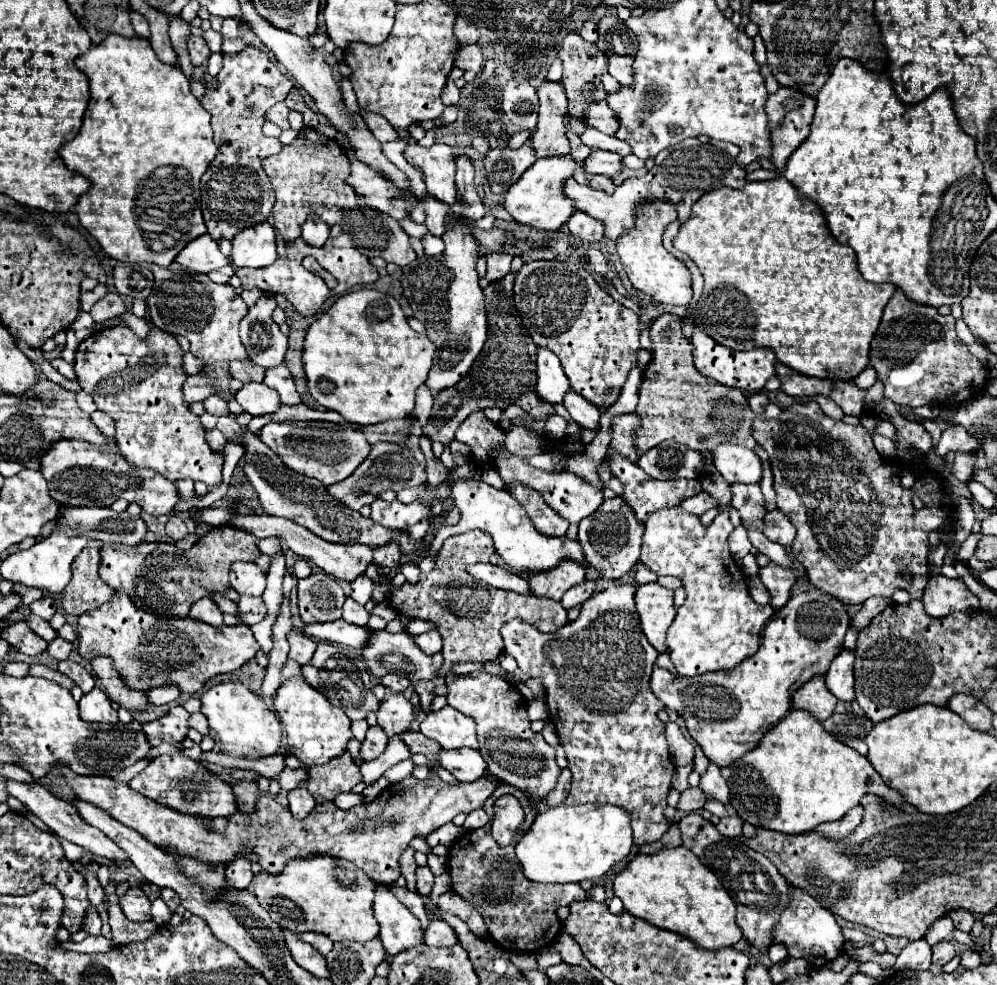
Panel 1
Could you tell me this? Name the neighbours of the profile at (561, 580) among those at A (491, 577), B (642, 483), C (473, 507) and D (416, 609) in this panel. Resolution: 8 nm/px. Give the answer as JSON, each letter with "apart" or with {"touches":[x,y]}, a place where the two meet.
{"A":{"touches":[529,585]},"B":"apart","C":{"touches":[558,564]},"D":{"touches":[547,596]}}

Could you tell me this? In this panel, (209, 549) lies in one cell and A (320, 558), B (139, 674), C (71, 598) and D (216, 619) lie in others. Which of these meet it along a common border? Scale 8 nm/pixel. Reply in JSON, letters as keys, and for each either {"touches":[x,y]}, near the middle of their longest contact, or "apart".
{"A":{"touches":[245,530]},"B":{"touches":[148,611]},"C":{"touches":[99,571]},"D":{"touches":[196,601]}}

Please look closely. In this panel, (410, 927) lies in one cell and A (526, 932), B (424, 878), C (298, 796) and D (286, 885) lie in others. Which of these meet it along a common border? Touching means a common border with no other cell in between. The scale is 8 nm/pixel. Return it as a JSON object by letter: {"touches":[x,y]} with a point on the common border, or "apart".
{"A":"apart","B":"apart","C":"apart","D":{"touches":[372,911]}}

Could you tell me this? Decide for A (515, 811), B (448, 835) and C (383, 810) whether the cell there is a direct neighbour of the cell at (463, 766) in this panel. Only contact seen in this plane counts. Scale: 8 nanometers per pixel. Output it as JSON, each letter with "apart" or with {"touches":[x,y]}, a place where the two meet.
{"A":"apart","B":"apart","C":{"touches":[472,781]}}

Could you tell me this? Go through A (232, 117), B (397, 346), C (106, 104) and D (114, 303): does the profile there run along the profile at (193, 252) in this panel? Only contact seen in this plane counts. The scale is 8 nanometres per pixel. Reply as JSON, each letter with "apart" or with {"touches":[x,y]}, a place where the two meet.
{"A":{"touches":[211,237]},"B":"apart","C":{"touches":[188,243]},"D":"apart"}

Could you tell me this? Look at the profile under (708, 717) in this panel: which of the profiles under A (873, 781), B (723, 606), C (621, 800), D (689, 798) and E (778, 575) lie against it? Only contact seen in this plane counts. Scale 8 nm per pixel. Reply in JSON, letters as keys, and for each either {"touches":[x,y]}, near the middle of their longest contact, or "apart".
{"A":{"touches":[758,740]},"B":{"touches":[737,663]},"C":{"touches":[652,690]},"D":"apart","E":{"touches":[784,604]}}

